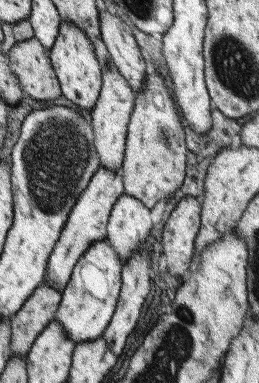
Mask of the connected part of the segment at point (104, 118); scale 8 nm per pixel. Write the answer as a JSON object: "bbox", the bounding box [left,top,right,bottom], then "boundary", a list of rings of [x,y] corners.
{"bbox":[91,64,137,171],"boundary":[[[107,64],[104,73],[101,94],[99,95],[98,102],[92,109],[91,122],[94,125],[95,134],[93,144],[100,154],[101,166],[117,171],[122,168],[125,141],[127,141],[127,128],[135,106],[137,92],[130,85],[130,81],[122,76],[115,64]]]}

